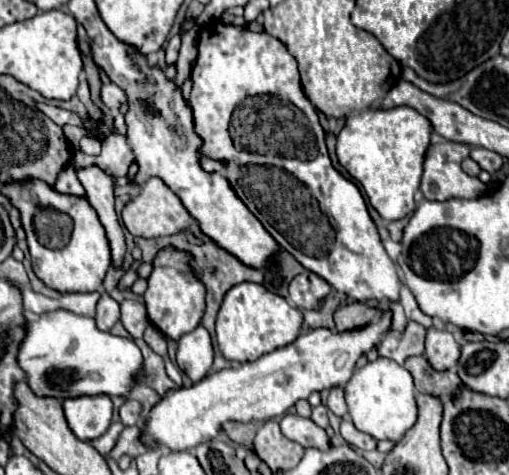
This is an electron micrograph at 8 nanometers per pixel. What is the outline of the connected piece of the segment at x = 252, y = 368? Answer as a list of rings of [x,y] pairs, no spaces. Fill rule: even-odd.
[[[382,312],[380,320],[376,324],[368,324],[366,328],[352,330],[352,332],[342,332],[338,334],[336,330],[326,330],[326,328],[316,328],[310,332],[300,334],[292,344],[284,348],[276,348],[264,356],[260,356],[254,362],[244,362],[244,364],[234,364],[232,368],[220,370],[216,374],[206,376],[204,380],[192,384],[190,388],[182,386],[176,388],[174,392],[166,394],[148,414],[148,424],[144,426],[144,444],[146,446],[168,446],[170,450],[190,450],[198,446],[200,442],[212,440],[220,434],[222,424],[228,420],[240,420],[240,422],[262,422],[270,420],[276,416],[282,416],[292,408],[298,400],[308,398],[314,390],[324,390],[324,388],[334,388],[334,386],[344,386],[350,376],[354,374],[356,360],[366,354],[372,346],[376,346],[382,336],[390,328],[390,312]]]

